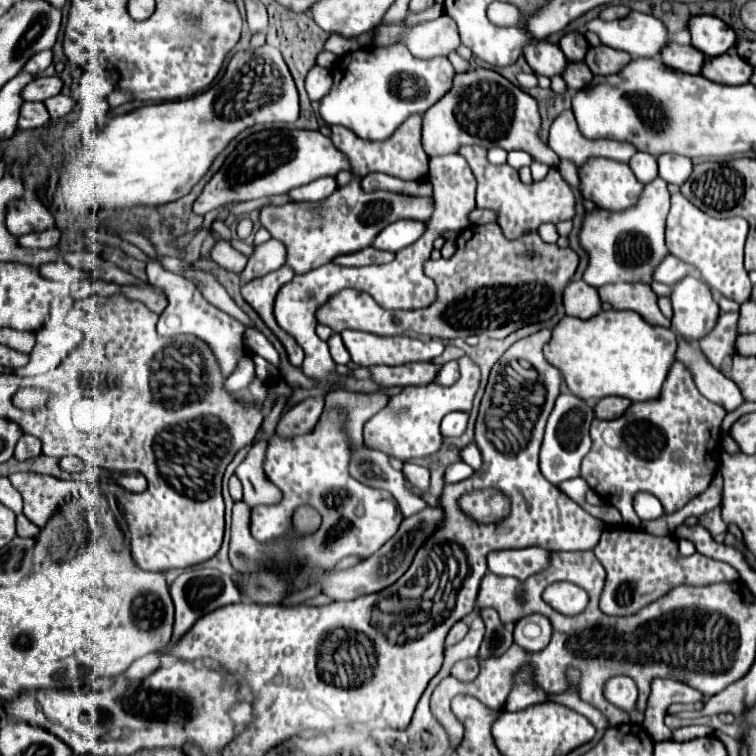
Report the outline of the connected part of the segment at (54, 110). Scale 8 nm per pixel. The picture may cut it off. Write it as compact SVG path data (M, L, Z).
M59 93L59 95L51 97L51 99L47 99L45 101L45 107L47 107L51 119L61 119L61 117L69 115L75 109L75 101L71 97Z

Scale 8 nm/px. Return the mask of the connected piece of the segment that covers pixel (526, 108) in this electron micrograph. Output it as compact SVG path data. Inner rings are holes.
M477 67L453 77L453 87L423 113L423 149L429 157L457 153L465 145L501 147L505 151L527 151L533 161L549 167L559 165L555 151L541 139L541 115L537 101L507 81L503 75ZM473 93L473 115L471 115Z

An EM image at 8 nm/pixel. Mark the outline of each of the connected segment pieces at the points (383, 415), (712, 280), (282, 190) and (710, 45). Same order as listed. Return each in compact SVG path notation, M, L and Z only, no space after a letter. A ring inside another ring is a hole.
M468 356L459 359L459 371L461 377L451 387L441 387L437 383L429 385L417 385L417 387L405 387L403 393L389 399L387 407L383 407L377 415L373 415L365 423L365 445L369 449L377 449L387 453L389 457L397 457L401 461L417 459L417 457L429 457L441 449L443 437L439 433L441 419L451 411L463 411L469 413L473 405L473 397L479 389L481 373L479 367Z
M675 193L671 195L671 211L667 215L667 231L665 231L665 239L667 239L667 249L671 255L675 255L677 259L693 265L699 273L701 273L701 279L715 291L719 291L721 295L737 301L737 303L743 303L751 297L751 283L749 283L749 277L747 277L747 271L743 267L743 245L745 245L745 239L747 239L747 221L741 219L741 217L731 217L731 219L715 219L715 217L709 217L707 213L699 211L687 197L683 197L681 193Z
M263 129L237 143L223 167L207 181L203 193L193 203L193 211L197 215L205 215L229 203L285 195L295 187L311 183L313 179L337 175L341 169L349 169L347 157L333 147L327 135L305 129Z
M697 15L691 19L691 39L693 47L707 57L719 57L737 45L735 31L711 15Z

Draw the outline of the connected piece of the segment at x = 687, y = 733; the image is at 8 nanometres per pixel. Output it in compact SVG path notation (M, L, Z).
M681 727L681 729L675 729L671 733L671 739L673 741L691 741L695 737L707 737L711 735L711 727Z

